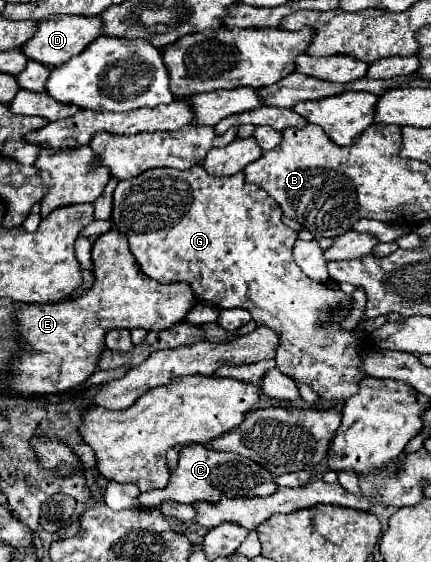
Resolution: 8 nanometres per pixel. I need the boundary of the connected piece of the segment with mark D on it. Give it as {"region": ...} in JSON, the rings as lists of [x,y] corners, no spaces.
{"region":[[[56,16],[56,18],[48,18],[48,20],[38,22],[38,30],[20,50],[28,60],[56,68],[60,64],[66,64],[72,56],[82,52],[94,38],[98,38],[100,36],[100,24],[102,22],[98,16]]]}

